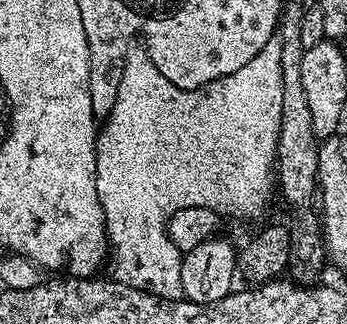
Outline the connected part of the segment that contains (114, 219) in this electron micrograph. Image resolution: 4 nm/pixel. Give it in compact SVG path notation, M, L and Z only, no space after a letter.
M273 35L267 42L267 46L263 46L263 50L259 50L259 54L255 54L255 58L251 58L251 62L247 62L247 66L235 70L235 74L224 76L190 92L167 82L167 78L163 78L163 74L159 74L155 62L151 62L151 58L146 52L143 50L132 52L130 51L124 57L123 63L120 65L121 80L116 81L117 97L115 98L115 106L111 110L111 114L104 117L97 134L95 190L99 190L99 202L103 206L103 214L105 215L105 232L109 235L111 264L113 260L111 276L112 279L118 280L120 284L149 292L153 296L158 296L161 300L184 300L185 291L181 281L181 257L183 253L178 250L175 242L171 242L169 237L169 220L171 217L179 210L187 210L191 206L207 206L226 217L228 217L227 215L237 215L249 220L252 216L263 215L273 192L275 196L277 143L279 142L279 126L281 125L281 111L283 110L283 42L280 35Z

